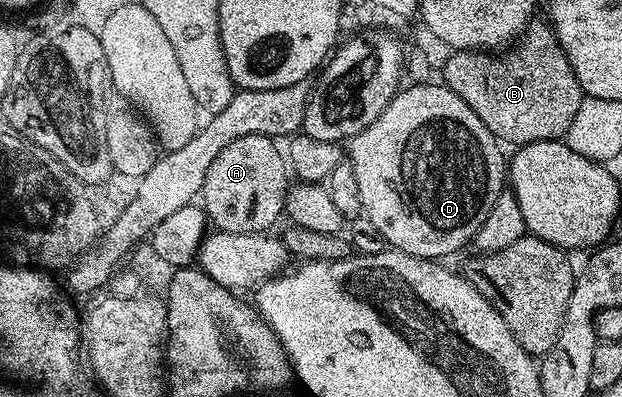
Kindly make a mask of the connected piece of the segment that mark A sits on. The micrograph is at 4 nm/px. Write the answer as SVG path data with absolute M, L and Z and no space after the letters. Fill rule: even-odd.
M251 135L239 137L232 141L212 161L206 171L206 179L202 183L200 198L205 198L203 208L208 216L208 222L218 231L227 233L247 233L260 235L268 232L269 227L277 218L282 218L285 209L285 199L289 196L291 186L291 171L287 166L286 156L276 147L272 138L265 135Z

